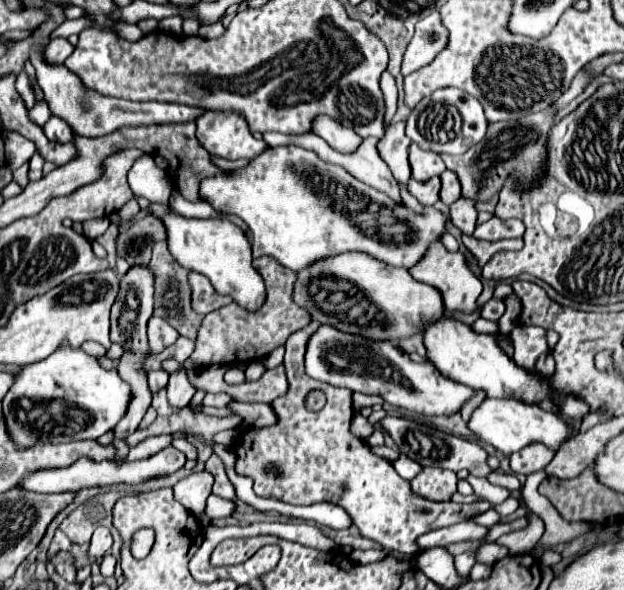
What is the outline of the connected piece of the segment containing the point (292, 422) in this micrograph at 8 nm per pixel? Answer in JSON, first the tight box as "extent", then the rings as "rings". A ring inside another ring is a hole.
{"extent":[232,321,492,555],"rings":[[[312,321],[306,329],[290,335],[286,341],[284,369],[288,377],[288,391],[270,403],[278,417],[276,425],[250,427],[242,431],[238,441],[232,445],[236,455],[234,469],[236,473],[246,473],[252,477],[255,494],[290,505],[334,503],[348,513],[352,525],[358,527],[362,537],[380,543],[384,551],[398,551],[402,555],[422,551],[416,543],[420,535],[468,521],[492,509],[488,501],[458,505],[454,501],[428,503],[428,499],[418,499],[418,495],[410,491],[410,483],[394,471],[390,461],[374,455],[366,441],[350,433],[352,391],[318,383],[310,379],[302,367],[306,339],[312,331],[316,331],[316,327],[320,327],[320,323]],[[314,389],[326,395],[326,405],[318,413],[306,411],[304,405],[306,395]]]}

